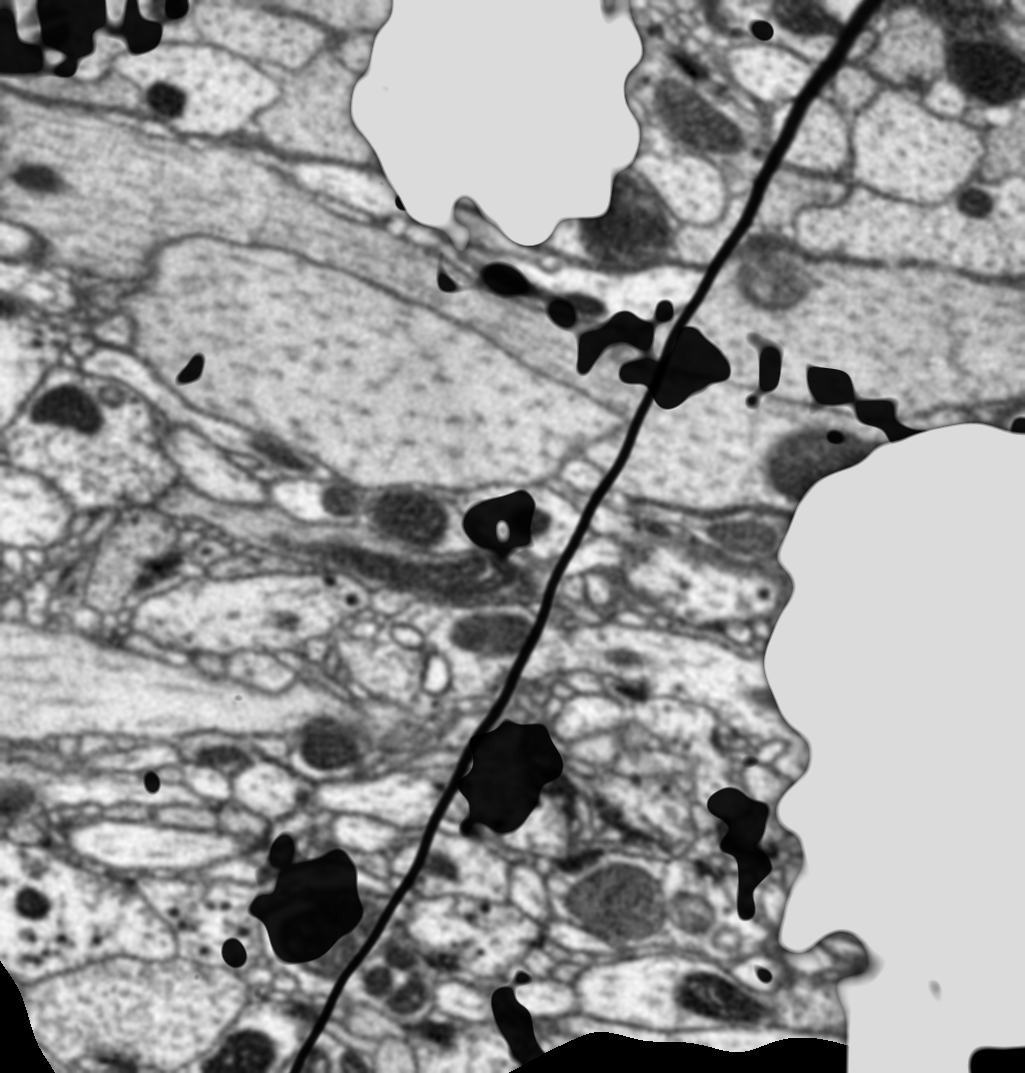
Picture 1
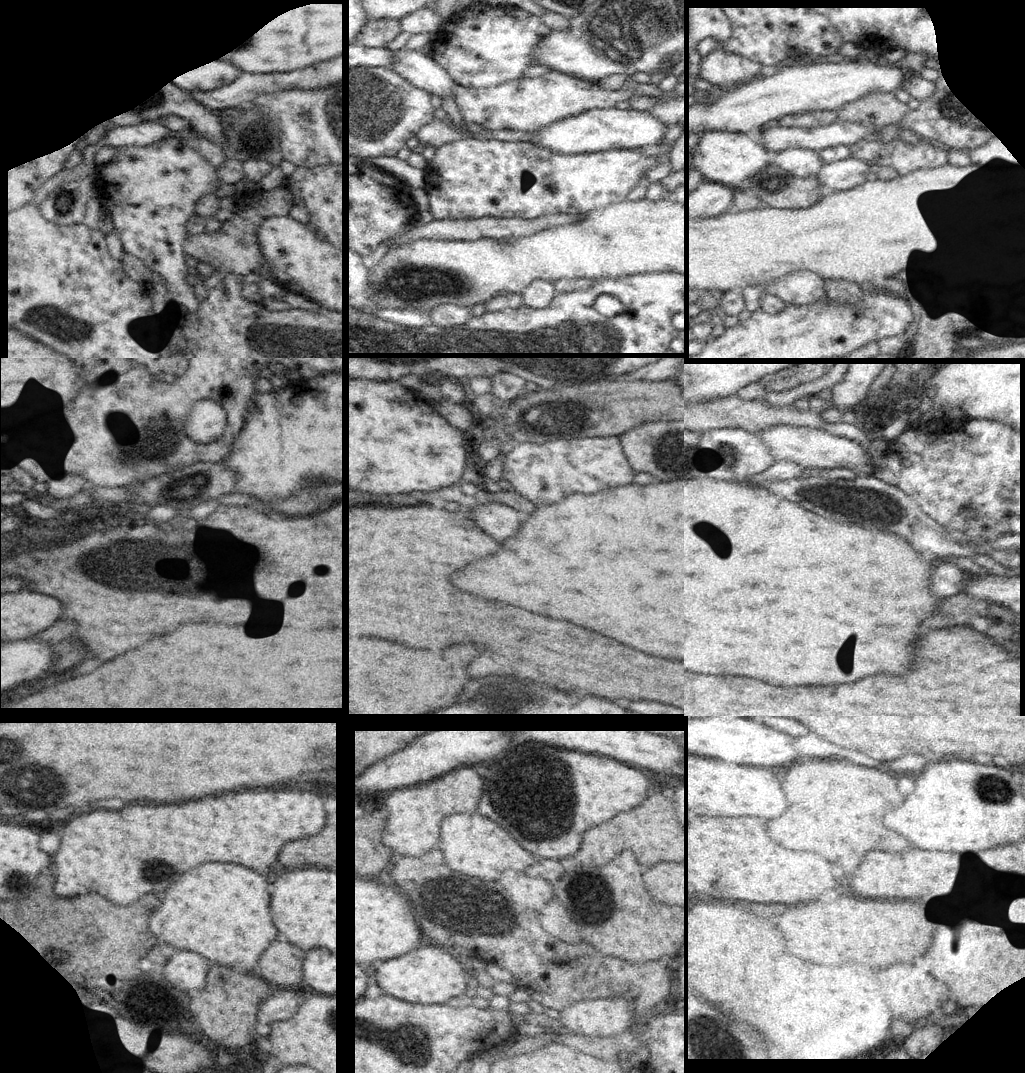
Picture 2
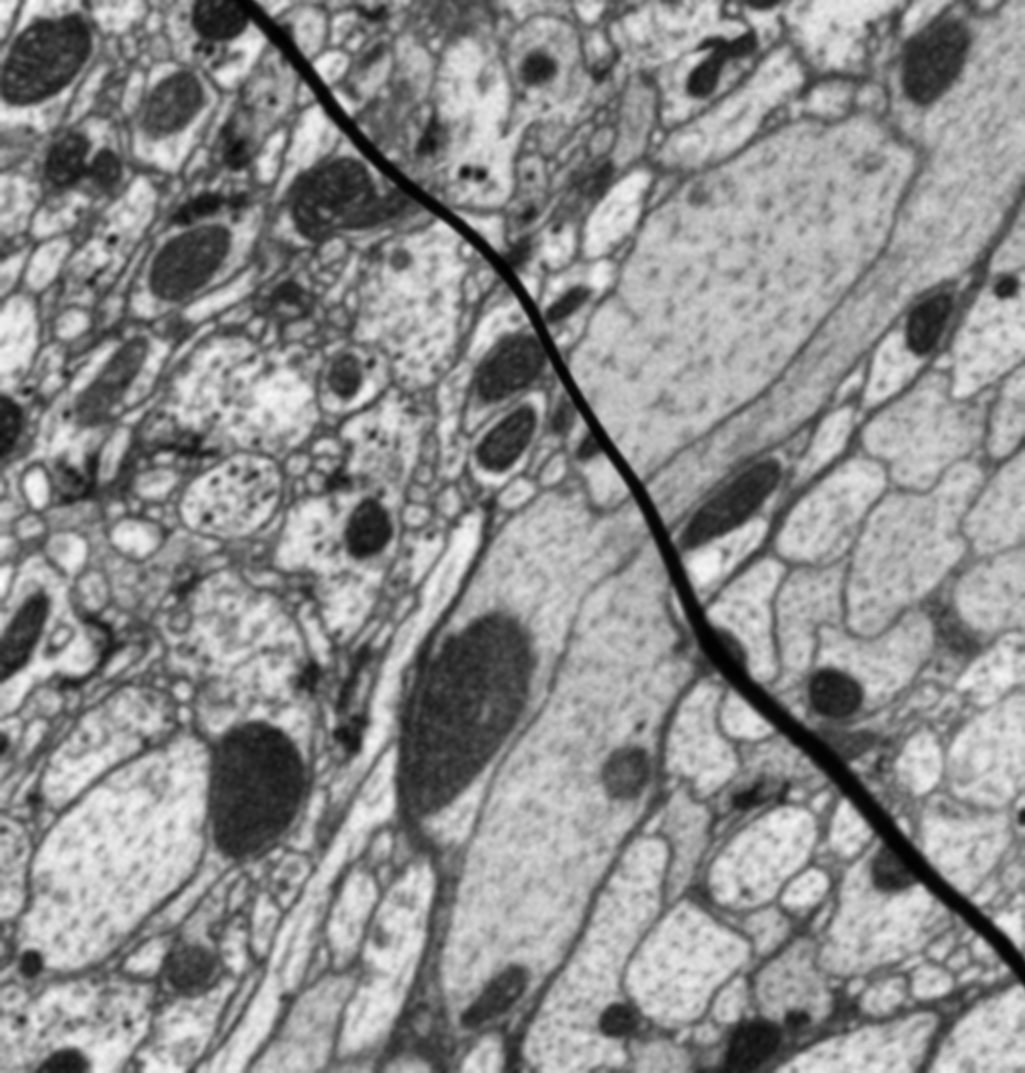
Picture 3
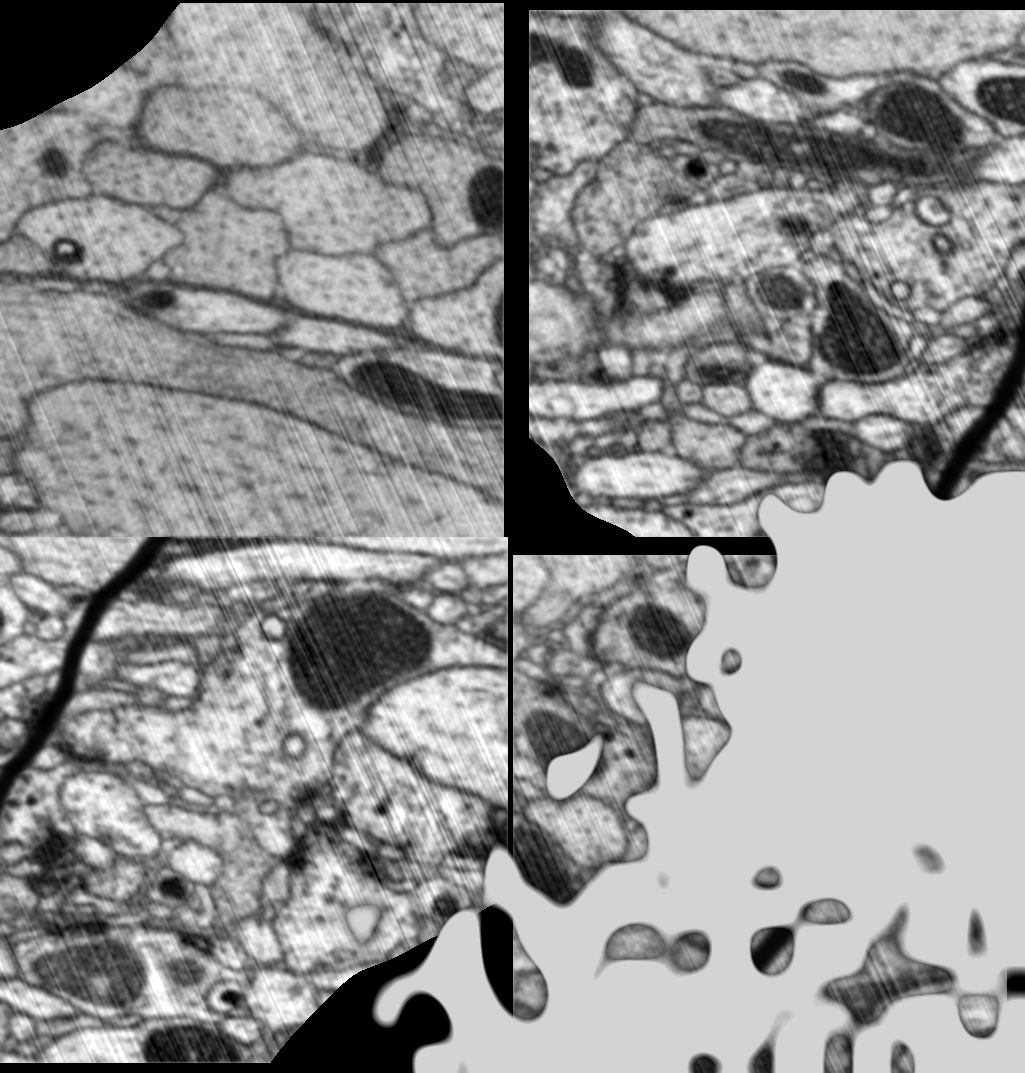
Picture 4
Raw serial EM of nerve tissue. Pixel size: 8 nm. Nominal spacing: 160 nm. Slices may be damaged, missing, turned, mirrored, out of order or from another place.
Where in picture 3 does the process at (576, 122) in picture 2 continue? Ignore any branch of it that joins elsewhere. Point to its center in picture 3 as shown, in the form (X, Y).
(266, 165)

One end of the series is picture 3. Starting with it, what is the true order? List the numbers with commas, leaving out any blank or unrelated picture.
3, 4, 1, 2

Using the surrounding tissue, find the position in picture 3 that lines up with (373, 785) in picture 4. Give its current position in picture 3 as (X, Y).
(131, 737)

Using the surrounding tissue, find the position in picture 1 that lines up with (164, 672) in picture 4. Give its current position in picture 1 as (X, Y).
(718, 619)

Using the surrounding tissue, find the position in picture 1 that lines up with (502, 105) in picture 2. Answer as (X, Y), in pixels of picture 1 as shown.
(488, 873)

